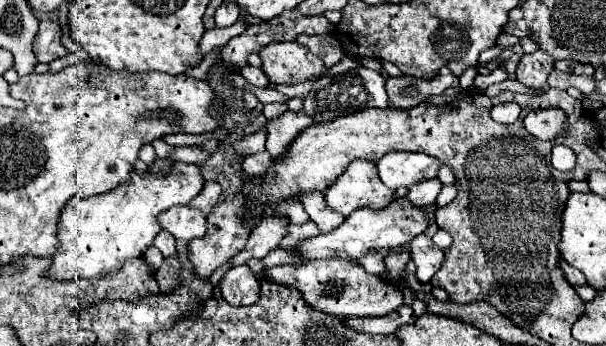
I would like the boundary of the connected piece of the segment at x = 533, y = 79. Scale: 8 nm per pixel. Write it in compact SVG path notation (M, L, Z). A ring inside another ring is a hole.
M538 49L532 55L522 55L516 69L516 79L526 87L544 87L548 73L554 69L552 55Z

